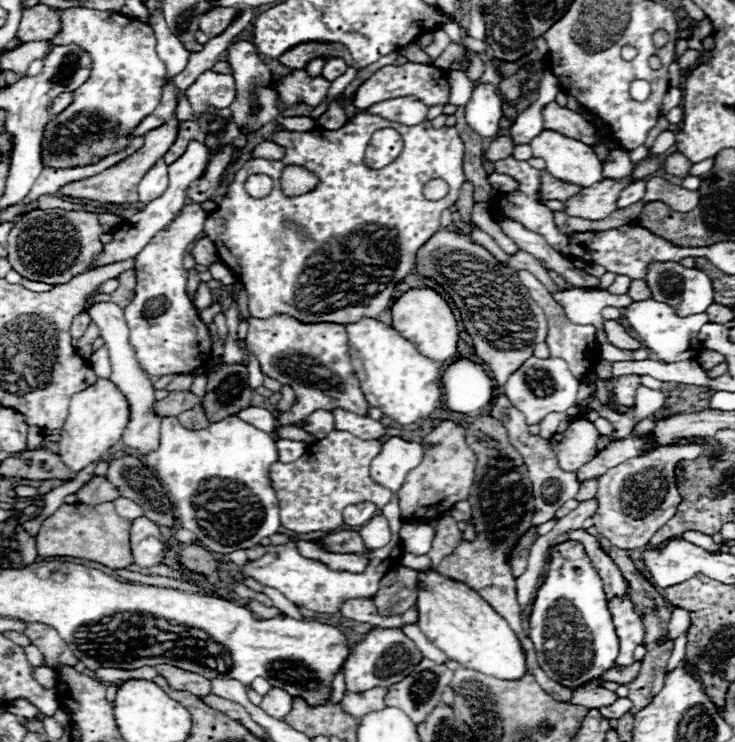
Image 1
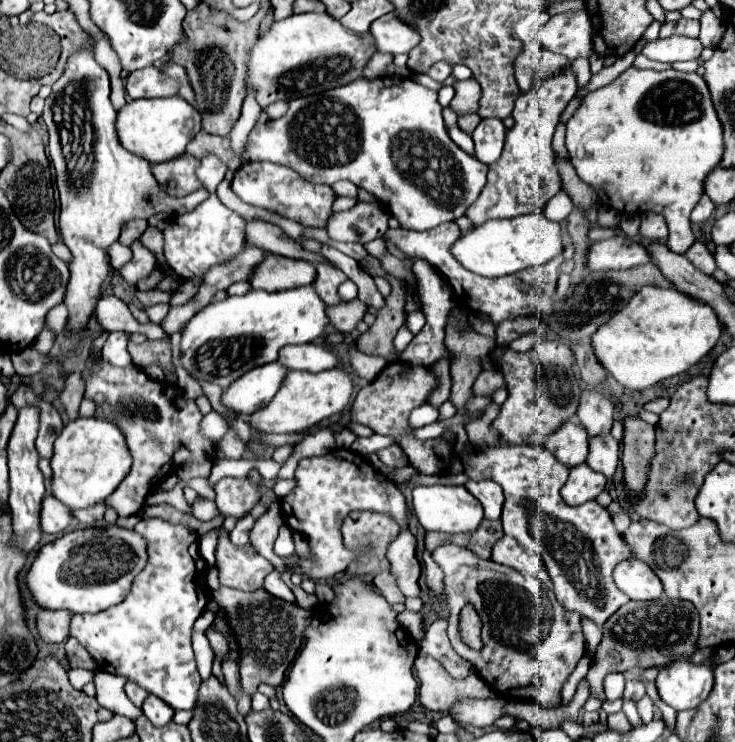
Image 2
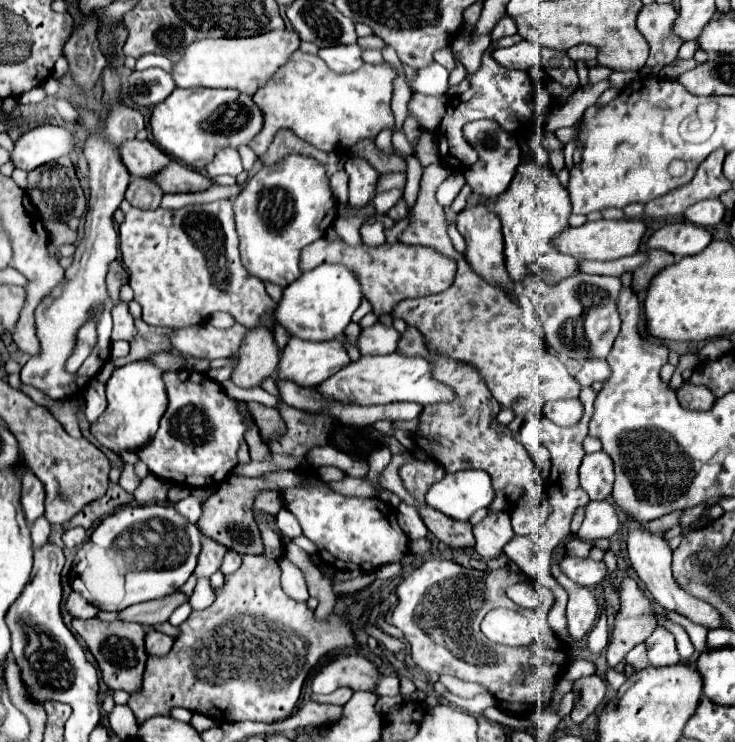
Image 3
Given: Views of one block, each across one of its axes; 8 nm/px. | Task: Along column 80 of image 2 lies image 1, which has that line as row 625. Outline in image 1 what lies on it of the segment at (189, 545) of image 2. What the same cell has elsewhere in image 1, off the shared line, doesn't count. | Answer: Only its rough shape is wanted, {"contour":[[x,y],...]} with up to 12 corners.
{"contour":[[630,594],[614,598],[610,614],[620,638],[616,666],[632,666],[644,642],[644,620]]}

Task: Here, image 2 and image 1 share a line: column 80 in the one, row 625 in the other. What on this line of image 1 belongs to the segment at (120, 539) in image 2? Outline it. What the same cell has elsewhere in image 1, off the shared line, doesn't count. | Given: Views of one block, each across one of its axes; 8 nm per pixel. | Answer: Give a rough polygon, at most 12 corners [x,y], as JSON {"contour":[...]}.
{"contour":[[566,540],[530,612],[540,668],[576,688],[620,650],[598,570]]}

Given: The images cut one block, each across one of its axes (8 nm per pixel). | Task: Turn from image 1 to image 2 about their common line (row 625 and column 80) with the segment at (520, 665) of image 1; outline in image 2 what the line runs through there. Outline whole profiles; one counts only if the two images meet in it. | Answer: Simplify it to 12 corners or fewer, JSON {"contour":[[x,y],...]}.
{"contour":[[78,418],[54,442],[52,492],[70,510],[128,476],[124,434]]}

